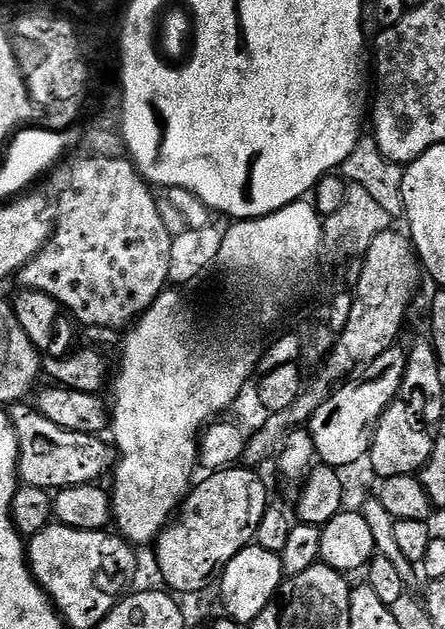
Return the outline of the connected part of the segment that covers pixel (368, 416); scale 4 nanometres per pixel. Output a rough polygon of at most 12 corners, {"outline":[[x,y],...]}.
{"outline":[[387,349],[333,388],[306,428],[338,470],[368,455],[401,396],[408,354]]}

